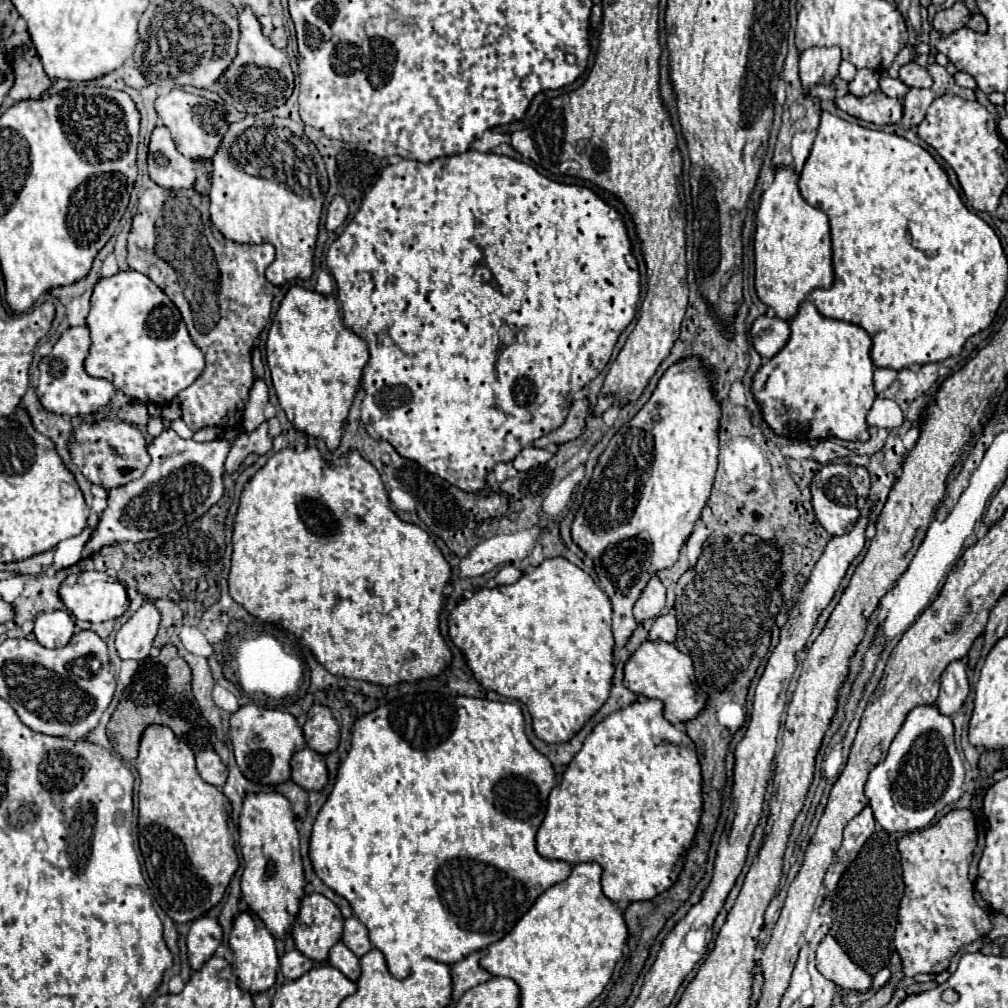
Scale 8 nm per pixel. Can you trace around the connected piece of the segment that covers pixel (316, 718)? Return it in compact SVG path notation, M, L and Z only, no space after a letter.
M313 704L307 712L307 722L303 726L307 746L327 756L339 744L339 726L327 706Z

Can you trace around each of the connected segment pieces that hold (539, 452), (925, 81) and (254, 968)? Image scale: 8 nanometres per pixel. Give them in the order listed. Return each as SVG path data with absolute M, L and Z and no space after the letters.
M527 446L523 448L515 460L513 460L513 466L517 470L529 470L529 468L535 468L539 464L545 464L549 462L549 458L553 458L553 452L545 450L545 448L535 448L535 446Z
M909 62L899 70L899 80L909 88L913 88L913 86L915 88L929 88L933 84L927 68L923 68L915 62Z
M239 914L233 922L233 930L229 934L229 948L233 954L233 974L239 980L241 990L249 994L259 994L269 990L275 984L279 970L279 956L275 948L275 940L253 914Z

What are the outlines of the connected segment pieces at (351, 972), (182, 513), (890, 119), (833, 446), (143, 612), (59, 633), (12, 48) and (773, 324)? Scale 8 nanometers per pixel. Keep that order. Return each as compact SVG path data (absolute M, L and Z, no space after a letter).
M337 942L331 952L329 952L329 964L339 968L349 980L357 982L359 976L361 976L361 966L359 966L359 958L343 944L343 942Z
M171 426L153 438L147 446L151 464L145 474L125 486L109 490L107 508L103 510L91 538L85 542L85 550L99 552L103 546L115 542L143 542L157 538L157 534L169 534L181 526L203 516L223 496L223 462L231 446L231 438L239 432L227 430L221 438L199 444L195 440L183 440Z
M881 90L873 92L871 96L863 96L863 98L857 98L857 96L843 96L843 98L837 98L837 106L851 114L851 116L857 116L865 122L873 122L877 126L885 126L885 124L895 124L901 120L901 102L897 98L889 98L885 94L881 94Z
M819 440L813 446L813 460L827 464L835 458L845 458L849 454L849 450L845 446L841 446L837 440Z
M145 600L135 616L117 632L117 652L121 658L147 658L157 634L161 616L159 610Z
M63 610L45 612L35 618L33 634L35 640L45 648L61 648L65 646L75 632L75 624L71 616Z
M13 32L7 40L3 40L5 56L11 60L15 72L15 84L9 90L9 96L15 102L41 98L51 86L49 76L45 74L37 50L27 32Z
M759 316L751 326L751 340L761 356L773 358L789 340L789 324L775 316Z

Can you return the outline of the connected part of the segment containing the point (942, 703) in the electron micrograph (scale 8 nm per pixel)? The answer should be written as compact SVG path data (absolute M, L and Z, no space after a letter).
M961 658L957 662L951 662L941 674L941 690L937 698L937 708L941 710L941 714L953 716L963 706L967 692L967 662Z

